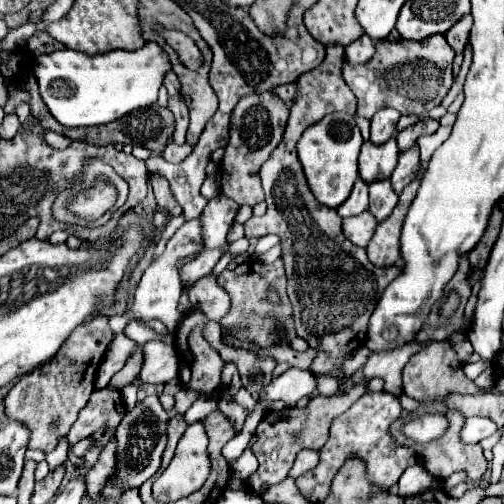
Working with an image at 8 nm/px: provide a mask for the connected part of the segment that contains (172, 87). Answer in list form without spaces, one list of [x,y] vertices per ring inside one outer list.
[[[173,70],[169,71],[163,80],[163,84],[167,89],[169,96],[174,96],[180,92],[180,83],[178,81],[177,75]]]

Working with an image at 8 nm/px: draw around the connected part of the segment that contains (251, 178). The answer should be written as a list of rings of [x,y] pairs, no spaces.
[[[271,92],[245,96],[235,106],[231,114],[231,140],[225,148],[225,156],[221,160],[219,170],[223,176],[223,184],[221,184],[223,194],[235,200],[239,206],[243,204],[255,206],[257,202],[263,202],[259,168],[271,156],[271,152],[279,146],[283,138],[285,122],[287,122],[287,104],[275,98]]]

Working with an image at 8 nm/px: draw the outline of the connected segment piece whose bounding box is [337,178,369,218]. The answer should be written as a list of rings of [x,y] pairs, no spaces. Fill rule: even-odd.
[[[361,178],[355,182],[353,186],[353,192],[351,196],[347,198],[347,202],[343,202],[339,208],[337,208],[337,214],[341,218],[349,218],[349,216],[355,216],[355,214],[361,214],[369,208],[369,186],[367,182],[363,182]]]

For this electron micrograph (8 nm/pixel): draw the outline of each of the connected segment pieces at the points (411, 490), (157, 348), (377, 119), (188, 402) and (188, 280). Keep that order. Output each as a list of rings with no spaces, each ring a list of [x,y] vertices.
[[[419,464],[409,466],[405,474],[399,478],[399,494],[401,496],[415,496],[433,486],[433,476]]]
[[[147,342],[143,346],[143,368],[141,382],[149,384],[167,384],[179,378],[179,354],[175,346],[167,346],[163,342]]]
[[[383,108],[379,110],[373,118],[371,118],[371,142],[373,144],[383,144],[387,142],[391,136],[395,136],[395,124],[399,120],[399,112],[391,110],[391,108]]]
[[[181,388],[177,394],[175,394],[175,410],[173,410],[173,414],[177,414],[177,412],[187,412],[191,406],[193,406],[193,402],[199,398],[199,394],[197,392],[185,392],[185,388]]]
[[[203,250],[195,260],[187,262],[183,268],[181,268],[181,280],[185,286],[197,282],[199,278],[207,276],[213,266],[219,262],[219,258],[223,256],[221,250]]]

